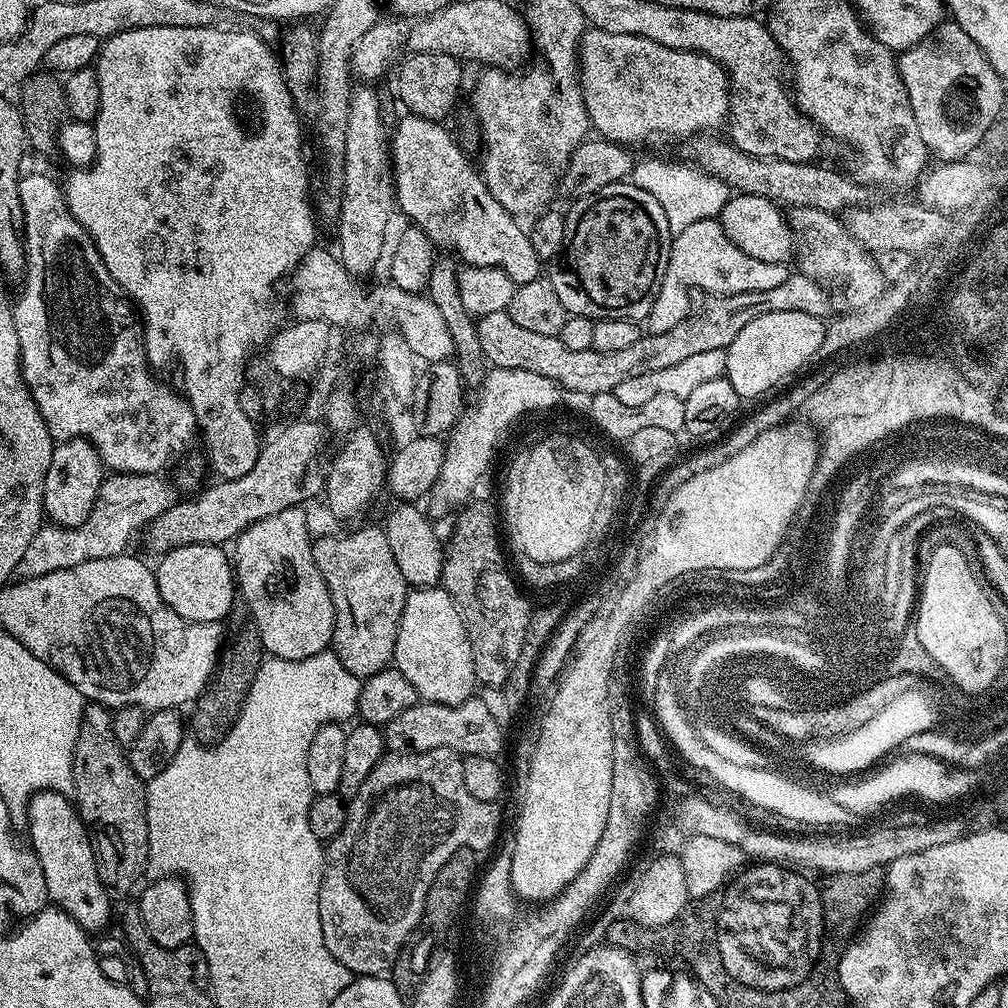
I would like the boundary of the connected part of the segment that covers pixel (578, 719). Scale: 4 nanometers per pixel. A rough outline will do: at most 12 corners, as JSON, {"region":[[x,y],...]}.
{"region":[[623,624],[580,636],[522,785],[512,891],[549,902],[610,809],[604,680]]}

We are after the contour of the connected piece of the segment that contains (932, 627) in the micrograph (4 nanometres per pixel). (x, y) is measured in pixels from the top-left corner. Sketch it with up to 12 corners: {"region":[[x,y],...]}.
{"region":[[952,544],[923,565],[914,625],[976,692],[1004,660],[993,597]]}

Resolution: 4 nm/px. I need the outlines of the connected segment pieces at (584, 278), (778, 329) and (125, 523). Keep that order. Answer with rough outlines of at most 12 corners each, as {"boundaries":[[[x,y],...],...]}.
{"boundaries":[[[630,182],[581,196],[550,279],[591,320],[647,321],[674,233]],[[798,310],[738,330],[724,376],[767,397],[820,356],[825,325]],[[112,474],[78,528],[41,526],[25,577],[122,556],[177,503],[160,474]]]}

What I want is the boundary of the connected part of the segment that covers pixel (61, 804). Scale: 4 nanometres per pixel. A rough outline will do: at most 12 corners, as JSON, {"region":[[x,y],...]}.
{"region":[[36,792],[28,836],[49,901],[89,934],[113,897],[75,803]]}

